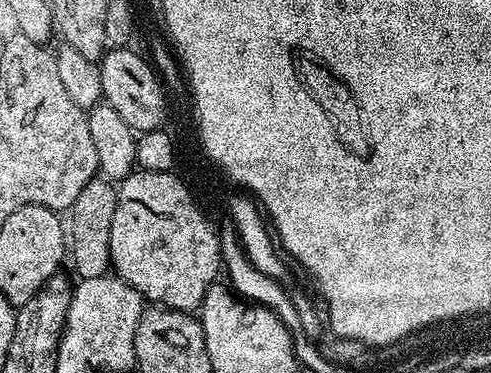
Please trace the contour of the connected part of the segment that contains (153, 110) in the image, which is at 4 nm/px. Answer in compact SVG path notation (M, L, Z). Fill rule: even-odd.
M112 48L106 50L99 60L104 102L108 103L134 133L156 131L162 126L167 110L167 95L162 80L152 71L150 62L141 63L142 57L127 53L127 49ZM165 94L165 95L164 95Z

